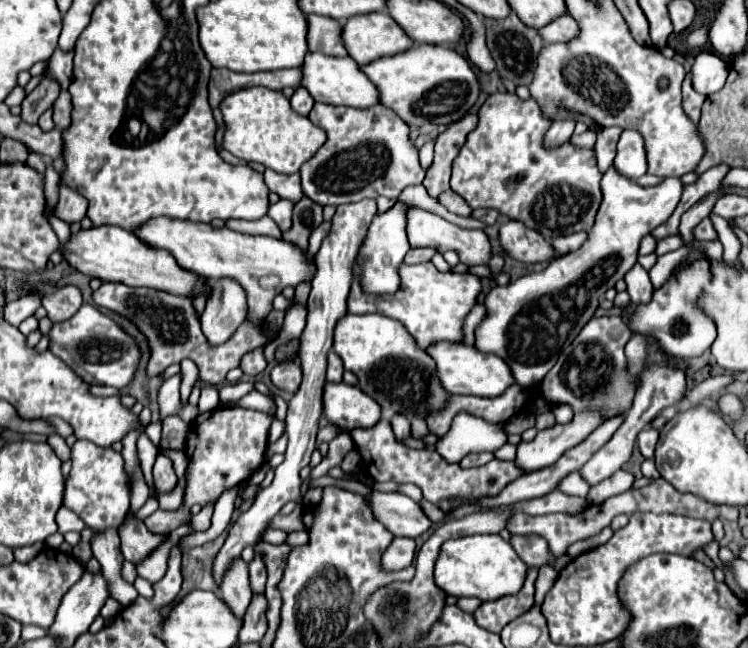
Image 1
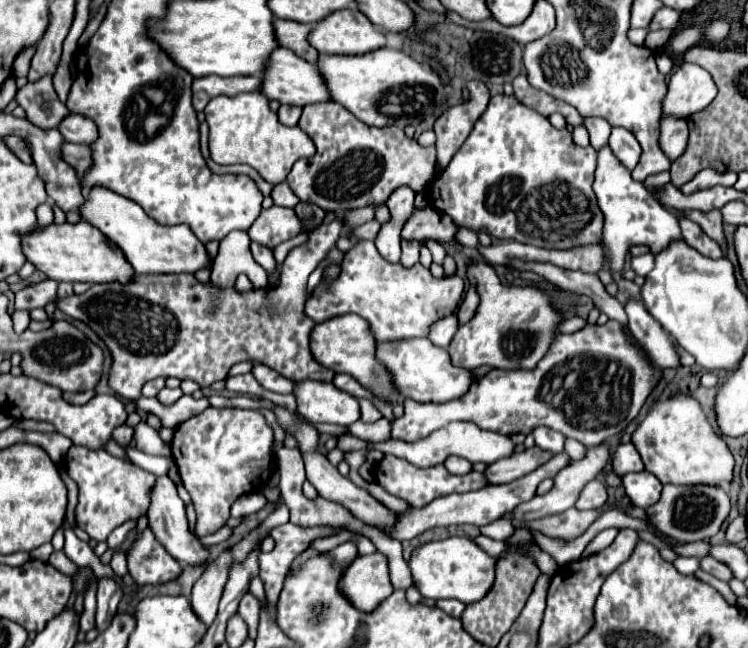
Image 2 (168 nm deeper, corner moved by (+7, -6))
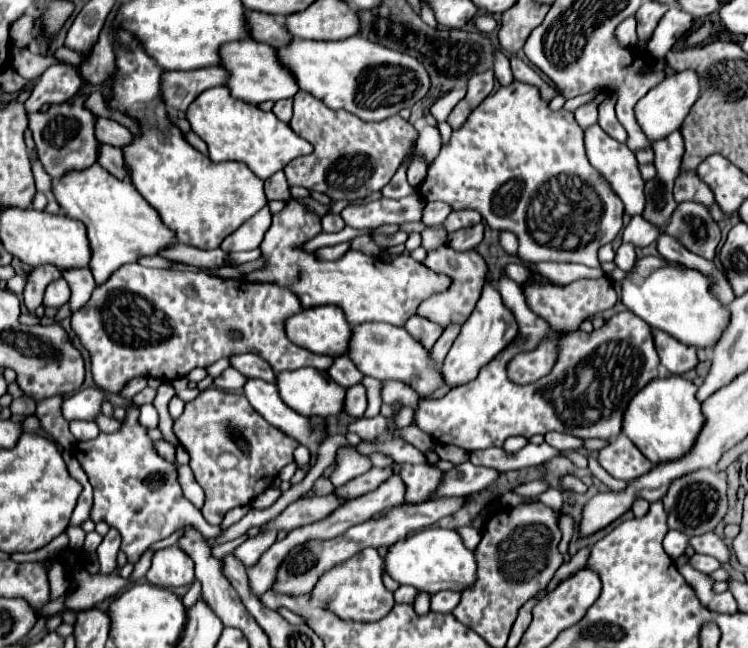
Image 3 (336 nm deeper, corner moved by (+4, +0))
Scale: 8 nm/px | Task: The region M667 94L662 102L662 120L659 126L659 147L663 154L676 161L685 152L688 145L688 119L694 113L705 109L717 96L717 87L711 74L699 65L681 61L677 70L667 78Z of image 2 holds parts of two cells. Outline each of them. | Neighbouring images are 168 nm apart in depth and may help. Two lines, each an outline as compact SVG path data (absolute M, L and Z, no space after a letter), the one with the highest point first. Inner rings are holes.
M681 61L677 70L667 80L667 94L662 102L662 118L675 116L675 119L688 120L694 113L705 109L717 96L717 87L711 74L694 63Z
M675 116L662 118L659 129L659 147L662 147L670 162L674 162L687 148L688 120L675 119Z

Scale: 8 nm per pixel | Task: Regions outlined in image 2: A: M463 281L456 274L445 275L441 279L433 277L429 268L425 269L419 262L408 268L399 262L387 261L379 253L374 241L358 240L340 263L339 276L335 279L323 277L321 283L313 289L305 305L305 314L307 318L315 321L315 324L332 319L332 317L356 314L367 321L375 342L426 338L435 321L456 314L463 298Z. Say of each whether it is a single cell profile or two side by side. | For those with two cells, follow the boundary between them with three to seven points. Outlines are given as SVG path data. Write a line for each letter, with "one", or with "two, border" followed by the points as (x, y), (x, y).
A: one

